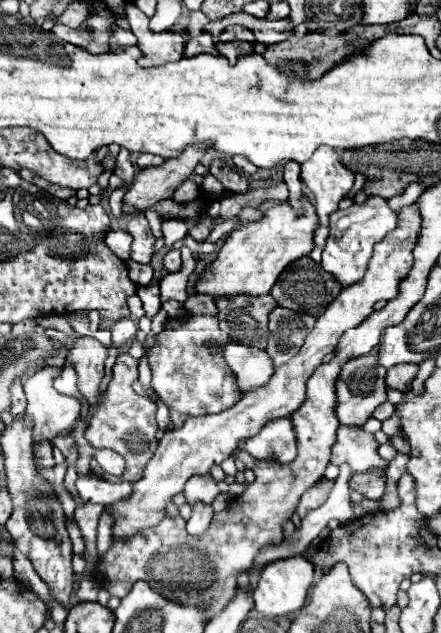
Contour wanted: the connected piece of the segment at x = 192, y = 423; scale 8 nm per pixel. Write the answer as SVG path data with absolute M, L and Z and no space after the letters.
M416 205L402 207L400 223L396 231L392 231L388 239L382 239L374 247L374 255L368 263L368 271L364 279L350 287L340 289L340 295L326 307L326 311L318 317L316 327L306 335L306 341L300 347L300 351L288 363L276 367L272 379L264 387L244 393L234 407L222 413L186 419L184 427L170 429L164 433L164 437L158 441L158 449L154 451L154 457L148 461L144 469L142 479L134 483L132 495L106 507L106 511L114 517L114 525L112 525L114 539L126 539L140 533L142 529L158 525L166 517L166 507L168 503L172 503L172 497L184 491L184 483L192 475L210 473L212 467L220 465L224 459L228 459L234 453L234 449L238 449L240 441L254 437L268 421L292 415L304 403L308 377L322 363L324 355L336 349L340 335L346 329L360 325L374 311L376 301L380 299L388 301L396 297L396 287L400 279L404 279L404 273L410 271L412 267L412 247L416 243L418 231L420 231L420 215Z

